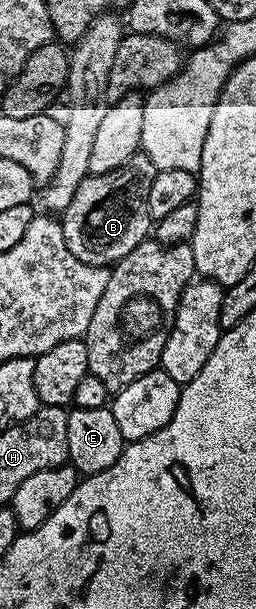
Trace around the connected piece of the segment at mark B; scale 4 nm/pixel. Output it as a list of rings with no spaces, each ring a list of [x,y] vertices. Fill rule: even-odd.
[[[139,153],[124,165],[120,165],[120,169],[112,169],[112,173],[89,174],[84,181],[80,181],[80,189],[76,189],[68,209],[60,216],[64,241],[68,241],[72,257],[84,261],[84,265],[110,267],[121,261],[128,253],[132,253],[136,245],[143,243],[152,231],[152,220],[148,213],[148,193],[152,190],[152,181],[157,172],[158,168],[154,162],[144,153]]]

